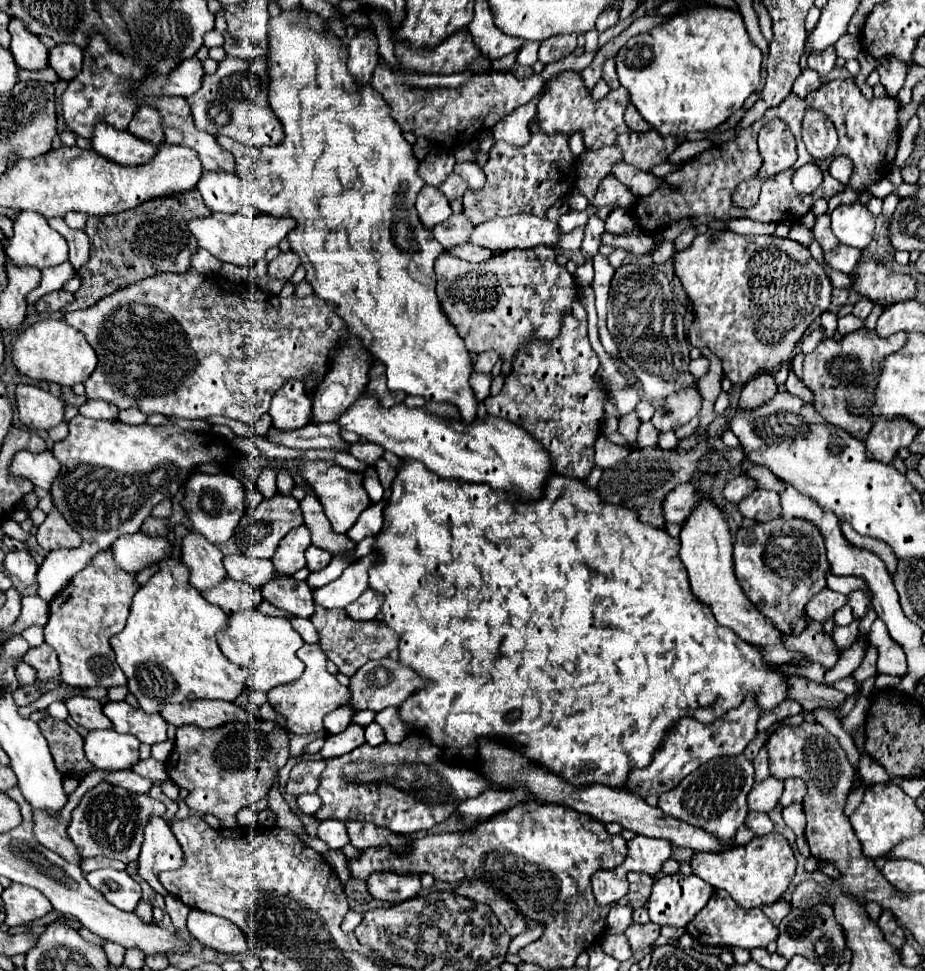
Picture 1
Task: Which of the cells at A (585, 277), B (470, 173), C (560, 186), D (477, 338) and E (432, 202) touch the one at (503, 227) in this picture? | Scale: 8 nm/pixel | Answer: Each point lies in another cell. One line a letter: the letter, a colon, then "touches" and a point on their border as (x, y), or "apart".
A: apart
B: apart
C: touches (510, 215)
D: touches (523, 248)
E: apart

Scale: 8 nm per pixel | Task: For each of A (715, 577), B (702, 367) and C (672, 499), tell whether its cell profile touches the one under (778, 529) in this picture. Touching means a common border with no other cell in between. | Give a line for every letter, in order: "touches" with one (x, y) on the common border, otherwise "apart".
A: touches (744, 592)
B: apart
C: apart

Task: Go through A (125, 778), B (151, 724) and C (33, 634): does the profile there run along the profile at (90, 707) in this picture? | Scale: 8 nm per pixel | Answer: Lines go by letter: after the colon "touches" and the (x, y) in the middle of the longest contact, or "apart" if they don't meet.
A: apart
B: touches (106, 716)
C: apart

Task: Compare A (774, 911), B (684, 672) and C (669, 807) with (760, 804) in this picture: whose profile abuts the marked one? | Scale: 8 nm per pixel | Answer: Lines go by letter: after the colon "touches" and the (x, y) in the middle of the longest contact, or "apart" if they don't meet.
A: apart
B: apart
C: touches (747, 797)

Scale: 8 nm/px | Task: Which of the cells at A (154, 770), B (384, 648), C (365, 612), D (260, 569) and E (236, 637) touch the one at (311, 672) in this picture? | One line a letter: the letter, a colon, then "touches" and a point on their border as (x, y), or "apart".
A: apart
B: touches (322, 651)
C: apart
D: apart
E: touches (298, 676)

